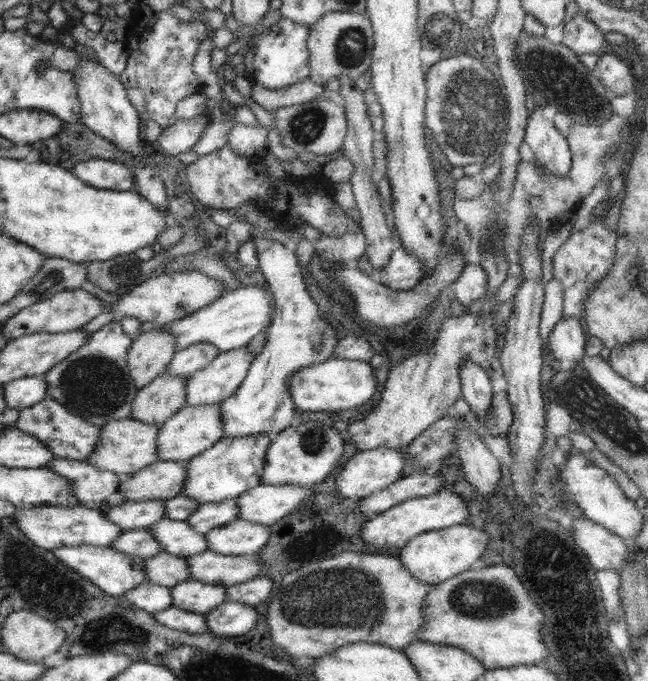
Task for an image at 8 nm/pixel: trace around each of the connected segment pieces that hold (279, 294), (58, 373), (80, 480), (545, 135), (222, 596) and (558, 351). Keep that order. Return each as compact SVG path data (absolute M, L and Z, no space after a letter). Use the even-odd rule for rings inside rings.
M263 236L254 237L252 241L258 252L260 271L273 292L275 314L273 324L266 333L266 343L250 364L246 378L230 398L220 403L224 427L222 437L246 437L258 433L275 435L294 424L298 410L290 393L291 376L302 368L332 358L341 339L336 328L320 316L318 304L307 292L295 252Z
M119 321L92 332L82 348L42 374L47 381L47 395L72 414L101 427L106 422L130 419L132 404L139 392L126 361L132 341L133 337L122 331Z
M56 457L44 467L68 477L74 495L80 499L80 506L89 509L100 509L105 498L118 491L120 480L124 477L112 471L96 470L96 467L86 460Z
M536 106L527 118L524 140L534 152L535 160L557 176L566 176L572 164L572 151L566 137L545 118L542 106Z
M200 581L180 582L172 589L172 606L195 613L206 613L226 602L226 587Z
M562 318L548 336L548 354L577 364L586 355L586 326L574 318Z

